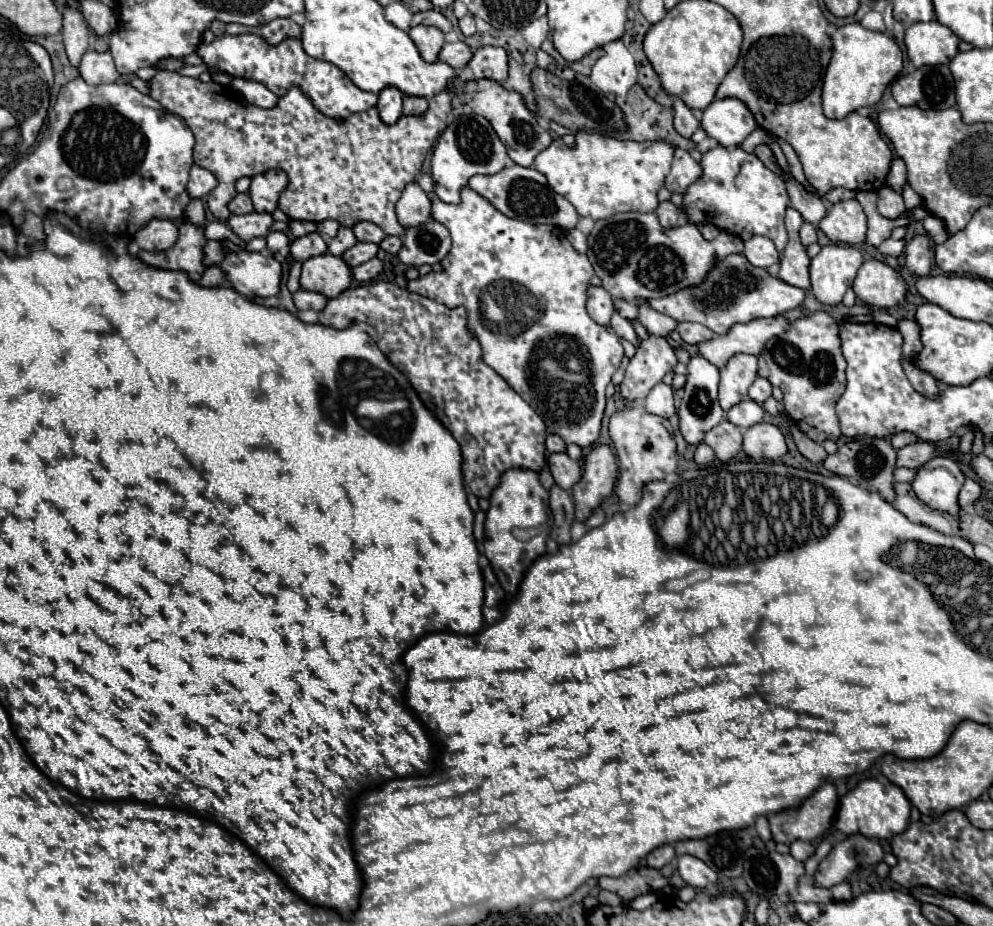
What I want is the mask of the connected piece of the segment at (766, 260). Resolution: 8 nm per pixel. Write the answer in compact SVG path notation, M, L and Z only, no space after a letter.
M754 236L746 240L744 256L750 260L750 264L760 268L770 268L770 270L776 268L776 264L780 262L780 252L776 250L774 242L766 236Z

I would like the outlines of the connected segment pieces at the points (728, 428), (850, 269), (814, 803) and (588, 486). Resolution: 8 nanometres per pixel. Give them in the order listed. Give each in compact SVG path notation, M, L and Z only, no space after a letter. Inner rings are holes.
M722 420L710 432L706 432L704 442L716 452L716 458L722 462L732 460L742 450L742 430L728 420Z
M844 244L824 246L810 262L810 280L814 296L824 304L840 304L846 290L864 262L858 248Z
M832 782L822 784L800 806L768 814L774 842L792 844L794 840L816 840L832 828L838 808L838 794Z
M596 444L584 458L584 474L578 482L582 494L576 498L576 520L584 522L590 512L614 492L618 478L618 460L610 444Z

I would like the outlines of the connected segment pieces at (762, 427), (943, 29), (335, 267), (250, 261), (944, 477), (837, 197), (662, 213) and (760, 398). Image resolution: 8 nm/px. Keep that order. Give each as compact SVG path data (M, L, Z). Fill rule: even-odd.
M768 422L754 424L744 432L744 452L754 460L780 460L786 452L784 434Z
M930 20L908 26L904 44L910 62L920 68L924 64L948 64L958 54L960 38L948 26Z
M330 252L308 258L302 264L302 278L300 286L306 290L322 292L328 298L334 298L334 294L340 294L350 286L352 274L350 266L344 262L342 256L334 256Z
M230 252L220 266L234 290L248 298L280 294L282 266L274 256L262 256L260 252Z
M938 456L918 470L912 488L924 504L936 510L944 510L960 520L962 508L958 504L958 494L962 484L964 474L958 462L948 456Z
M834 188L826 194L822 194L822 198L830 204L836 204L836 202L842 202L842 200L848 200L848 198L854 198L856 192L854 190L846 190L846 188Z
M660 202L658 208L656 208L656 214L658 214L664 228L676 226L680 222L680 212L672 202Z
M756 378L756 382L750 386L750 390L748 390L748 396L752 398L752 400L756 400L758 404L764 404L770 396L772 396L772 384L766 380L766 378Z

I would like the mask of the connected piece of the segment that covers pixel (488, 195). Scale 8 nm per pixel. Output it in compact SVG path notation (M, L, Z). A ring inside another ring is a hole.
M514 164L490 176L472 176L468 186L480 196L484 196L496 210L500 210L508 218L516 218L530 224L550 224L562 230L572 230L578 222L578 212L574 210L574 206L550 188L546 176L536 168Z

